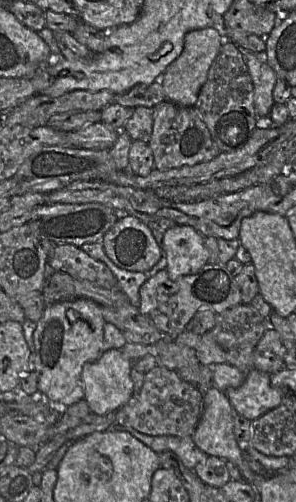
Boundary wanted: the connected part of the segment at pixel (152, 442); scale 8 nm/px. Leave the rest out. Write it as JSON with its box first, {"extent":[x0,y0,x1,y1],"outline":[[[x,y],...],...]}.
{"extent":[109,424,209,470],"outline":[[[117,424],[110,426],[109,429],[129,432],[158,454],[167,451],[173,452],[180,458],[182,463],[191,470],[209,456],[196,446],[192,436],[152,436],[141,433],[132,427]]]}

